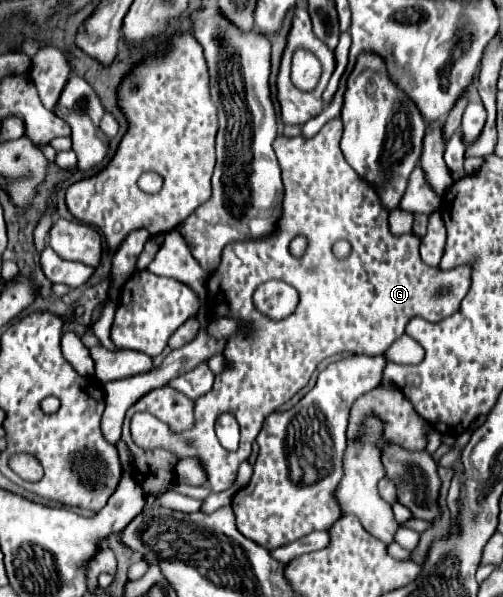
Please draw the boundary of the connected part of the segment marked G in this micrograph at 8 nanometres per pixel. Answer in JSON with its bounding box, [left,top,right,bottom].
[131,118,471,492]

